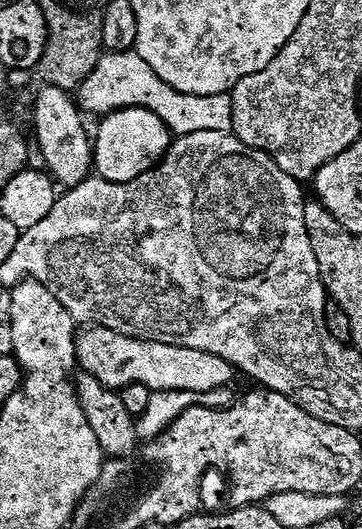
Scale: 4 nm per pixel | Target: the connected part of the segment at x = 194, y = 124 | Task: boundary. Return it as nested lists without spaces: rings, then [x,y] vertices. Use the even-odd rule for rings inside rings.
[[[135,50],[129,52],[106,51],[101,61],[91,70],[88,78],[76,89],[75,99],[82,111],[90,117],[104,118],[111,112],[124,108],[147,108],[154,112],[167,125],[170,133],[186,136],[196,132],[227,132],[233,131],[233,98],[224,96],[192,96],[183,94],[171,86],[167,86],[143,62],[143,58]]]

